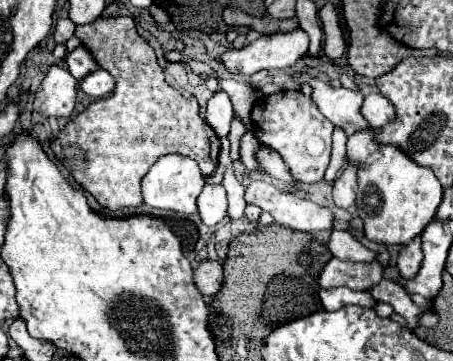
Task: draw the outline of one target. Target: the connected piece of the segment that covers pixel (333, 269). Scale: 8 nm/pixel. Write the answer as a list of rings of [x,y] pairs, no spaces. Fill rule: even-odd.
[[[331,259],[321,275],[319,285],[323,289],[331,287],[349,287],[353,291],[369,291],[373,285],[377,285],[383,279],[385,267],[379,261],[373,263],[349,263],[341,259]]]

